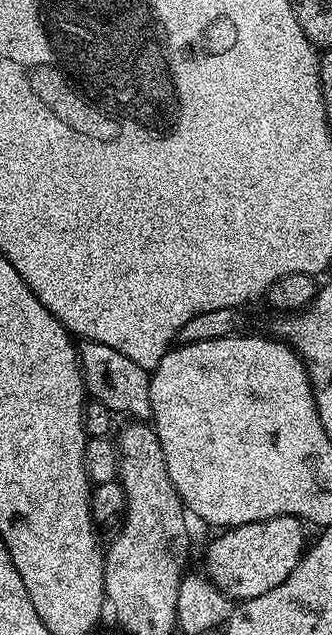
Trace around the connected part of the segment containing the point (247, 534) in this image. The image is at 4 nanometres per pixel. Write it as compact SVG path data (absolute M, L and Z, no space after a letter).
M285 515L284 517L272 517L268 521L256 521L248 525L231 527L223 530L210 543L210 548L206 551L206 568L204 574L207 579L213 581L216 586L224 592L226 596L235 601L260 597L268 593L268 589L276 589L292 569L301 561L304 548L307 546L308 538L302 532L304 528L303 520L296 515Z

